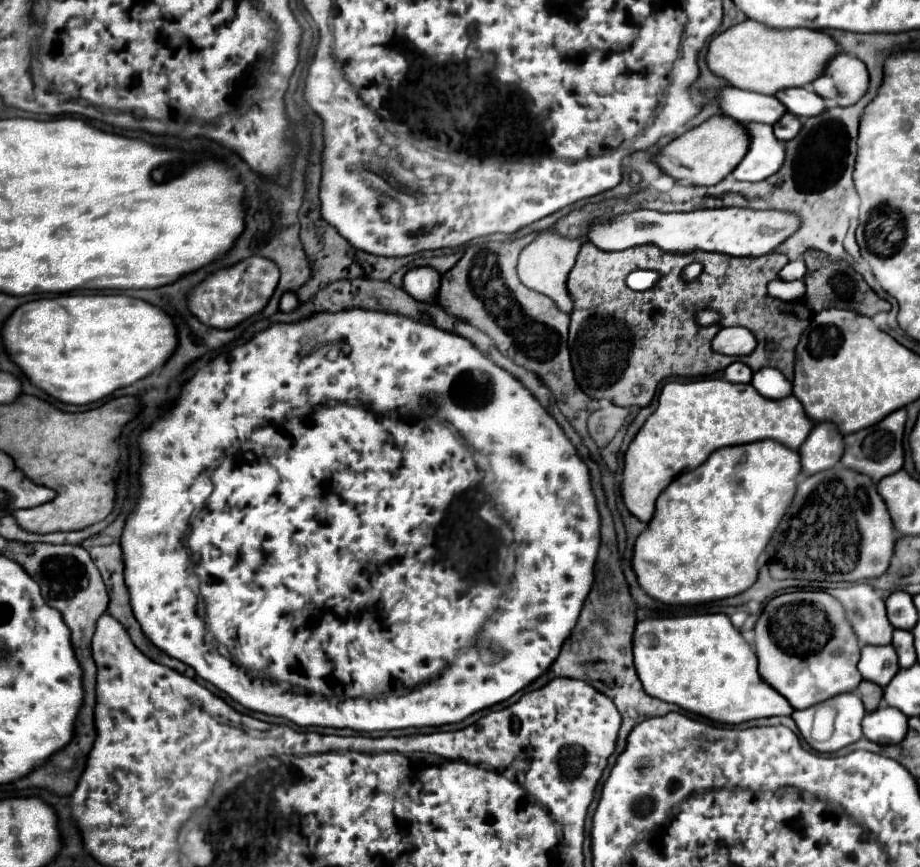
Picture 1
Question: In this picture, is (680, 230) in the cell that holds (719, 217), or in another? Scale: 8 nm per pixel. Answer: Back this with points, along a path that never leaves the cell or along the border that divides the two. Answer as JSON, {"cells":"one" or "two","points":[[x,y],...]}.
{"cells":"one","points":[[718,225],[687,238]]}

